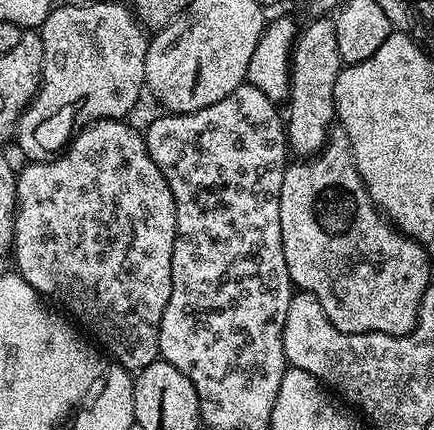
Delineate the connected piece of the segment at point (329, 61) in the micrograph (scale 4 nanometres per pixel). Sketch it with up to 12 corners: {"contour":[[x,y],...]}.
{"contour":[[333,17],[299,29],[290,60],[291,155],[313,158],[336,122],[343,65]]}

